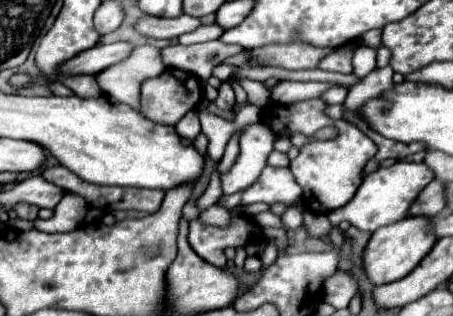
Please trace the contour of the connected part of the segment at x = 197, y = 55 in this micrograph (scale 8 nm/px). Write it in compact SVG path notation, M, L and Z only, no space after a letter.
M207 41L199 45L173 45L163 49L165 67L185 69L197 75L201 81L211 77L211 69L223 63L227 57L243 51L239 45L225 45L223 41Z

